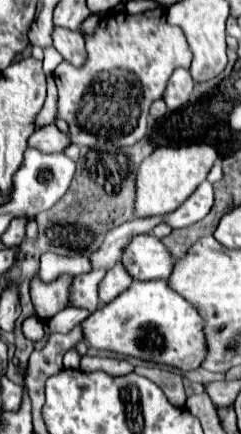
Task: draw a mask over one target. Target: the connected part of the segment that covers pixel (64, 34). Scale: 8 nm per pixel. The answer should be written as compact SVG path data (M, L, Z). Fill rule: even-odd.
M55 27L53 31L53 45L63 55L63 59L75 67L83 67L83 61L87 61L85 51L85 39L79 31L69 31L63 27Z

